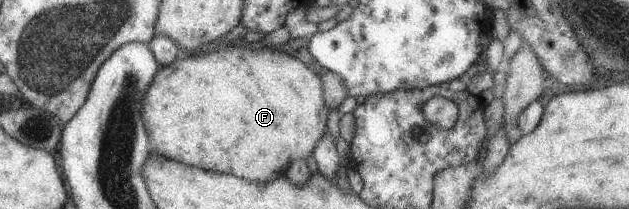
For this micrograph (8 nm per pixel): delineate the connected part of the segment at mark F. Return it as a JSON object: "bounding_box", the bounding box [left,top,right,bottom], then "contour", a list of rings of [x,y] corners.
{"bounding_box":[140,42,329,184],"contour":[[[238,42],[221,45],[212,53],[181,53],[172,64],[161,66],[146,88],[140,116],[152,149],[160,156],[264,184],[284,176],[292,160],[312,156],[316,142],[329,132],[323,96],[320,77],[298,58],[273,48]]]}

